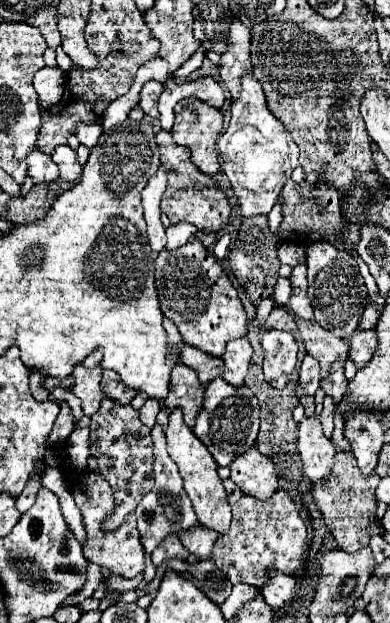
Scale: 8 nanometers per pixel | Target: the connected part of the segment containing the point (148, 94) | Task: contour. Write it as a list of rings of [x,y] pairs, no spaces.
[[[149,80],[143,90],[141,90],[141,100],[139,106],[143,108],[143,112],[151,118],[159,118],[159,110],[157,110],[157,102],[159,102],[159,94],[163,90],[163,84],[157,80]]]

